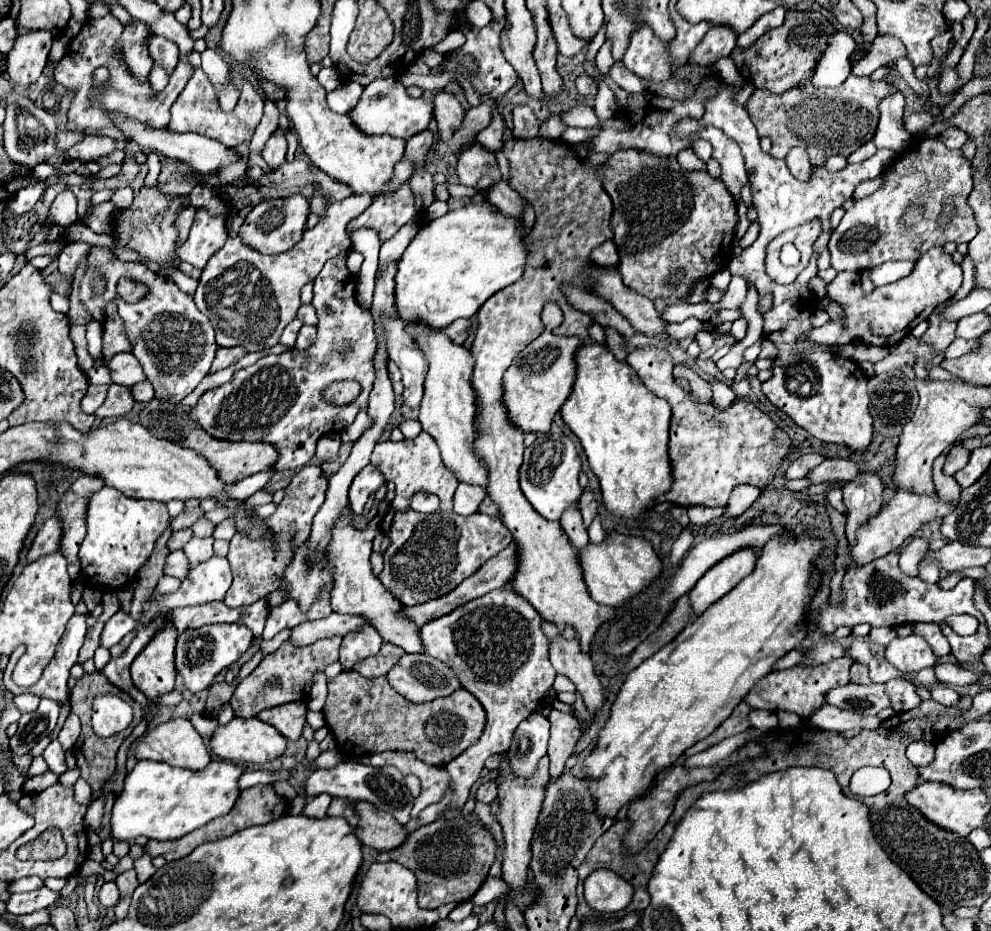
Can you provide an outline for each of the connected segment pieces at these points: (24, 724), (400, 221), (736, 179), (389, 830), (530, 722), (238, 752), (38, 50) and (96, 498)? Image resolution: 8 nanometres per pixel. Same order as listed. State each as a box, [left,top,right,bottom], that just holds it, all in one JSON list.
[[10,699,60,757],[348,183,418,241],[696,127,748,205],[352,801,408,851],[508,713,550,777],[210,717,286,763],[6,31,52,85],[80,487,170,591]]

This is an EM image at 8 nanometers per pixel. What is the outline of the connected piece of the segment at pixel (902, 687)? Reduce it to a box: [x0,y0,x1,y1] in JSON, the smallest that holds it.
[886,679,920,711]

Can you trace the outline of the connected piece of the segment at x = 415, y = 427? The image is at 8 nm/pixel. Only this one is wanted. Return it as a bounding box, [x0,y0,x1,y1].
[400,419,422,439]

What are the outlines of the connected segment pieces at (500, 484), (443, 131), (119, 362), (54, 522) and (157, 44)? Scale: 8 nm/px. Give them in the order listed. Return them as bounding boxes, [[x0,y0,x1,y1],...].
[[470,135,614,651],[434,91,464,139],[104,353,146,387],[26,517,62,563],[148,35,178,75]]

